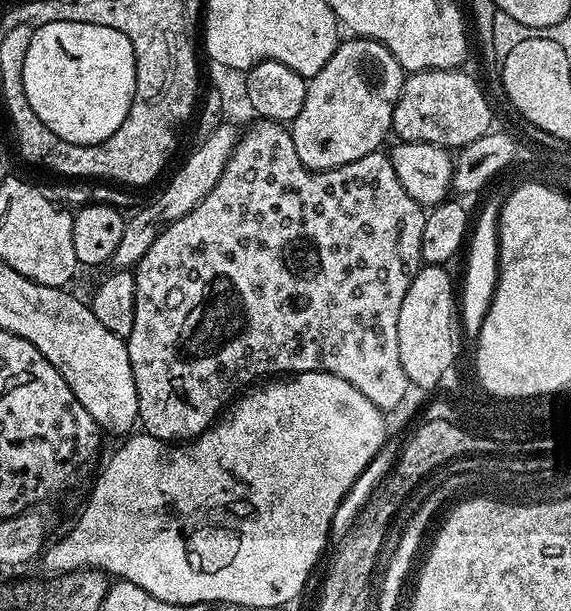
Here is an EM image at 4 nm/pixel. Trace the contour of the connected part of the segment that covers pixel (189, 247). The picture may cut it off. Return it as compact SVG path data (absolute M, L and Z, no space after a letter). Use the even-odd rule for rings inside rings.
M256 120L253 123L236 141L222 176L218 176L218 184L214 184L214 188L210 188L206 197L194 209L186 212L186 216L164 227L134 267L134 328L130 328L130 336L126 341L130 368L134 372L134 384L138 392L138 422L143 433L169 444L199 438L217 421L224 401L226 406L237 392L269 376L295 376L321 370L354 384L362 396L369 398L378 409L385 412L391 412L395 406L402 405L410 391L408 377L402 368L402 356L398 356L398 312L402 308L406 288L410 288L422 265L425 207L415 202L406 188L402 188L402 180L398 180L398 172L394 172L394 164L387 153L367 154L362 156L362 160L342 164L342 168L333 170L307 170L302 160L298 160L298 152L294 152L292 131L287 125L267 120Z

